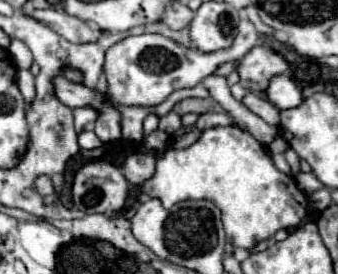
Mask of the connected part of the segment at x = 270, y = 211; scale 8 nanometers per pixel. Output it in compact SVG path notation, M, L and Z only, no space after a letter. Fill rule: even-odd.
M237 125L205 129L191 147L167 149L157 159L155 175L143 183L143 191L149 197L159 199L165 205L165 209L173 207L179 201L187 201L187 199L213 201L219 207L219 211L223 213L227 241L237 249L253 247L257 241L265 241L269 237L273 237L279 229L293 229L307 215L307 195L303 191L299 191L295 179L277 171L271 163L267 147L261 145L257 139L251 137L251 133L243 131Z

